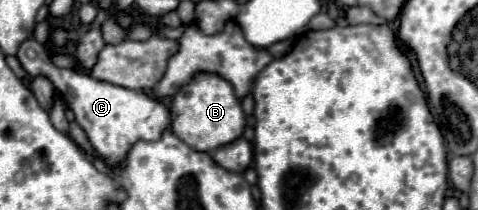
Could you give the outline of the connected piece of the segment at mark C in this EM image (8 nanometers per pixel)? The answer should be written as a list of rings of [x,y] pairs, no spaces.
[[[27,39],[19,45],[17,59],[21,67],[27,71],[27,75],[49,77],[49,81],[55,85],[61,97],[65,97],[67,107],[71,107],[71,111],[75,113],[75,121],[83,127],[91,145],[95,147],[99,155],[105,157],[109,167],[115,167],[121,159],[125,159],[125,153],[129,153],[135,141],[139,139],[155,141],[157,137],[161,137],[163,129],[169,127],[169,121],[171,121],[169,109],[157,99],[141,91],[131,91],[113,83],[93,79],[89,75],[75,73],[71,69],[59,69],[57,65],[53,65],[47,53],[47,47],[43,47],[35,39]]]

